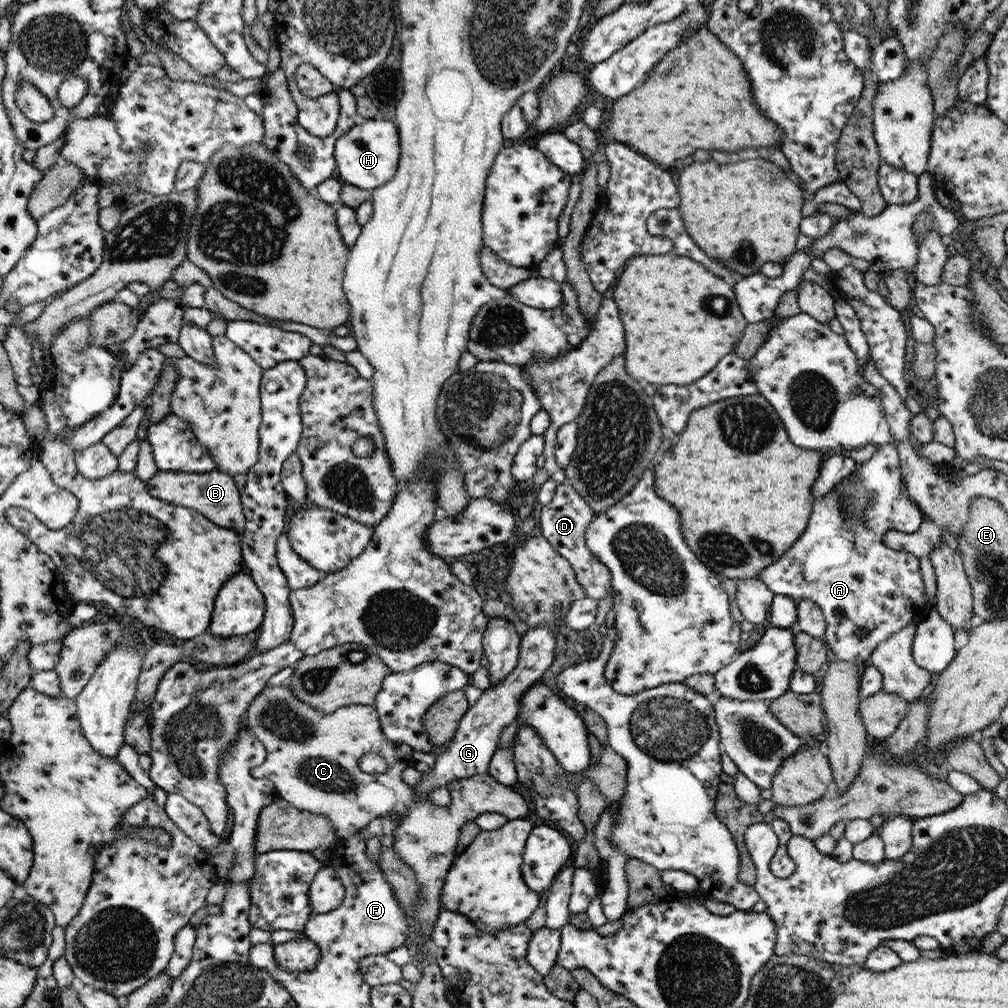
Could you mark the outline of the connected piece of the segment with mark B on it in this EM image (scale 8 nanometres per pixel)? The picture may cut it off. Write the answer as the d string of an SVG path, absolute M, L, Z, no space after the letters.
M217 468L207 473L187 473L163 471L158 469L146 486L154 498L165 500L176 506L184 506L200 511L202 515L213 520L218 525L234 530L242 530L245 525L240 490L236 487L234 477L219 471Z

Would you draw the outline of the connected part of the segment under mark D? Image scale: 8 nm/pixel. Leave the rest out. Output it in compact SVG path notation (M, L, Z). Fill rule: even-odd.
M570 483L556 487L555 496L550 504L539 506L537 534L542 535L568 562L570 562L582 590L586 597L595 601L608 598L614 594L610 571L604 566L586 546L586 527L598 513L594 513L590 506L579 496Z

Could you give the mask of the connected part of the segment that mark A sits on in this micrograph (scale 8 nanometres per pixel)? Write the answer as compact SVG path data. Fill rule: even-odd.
M893 444L878 446L878 449L870 459L857 463L857 467L851 472L850 480L856 484L862 482L873 498L871 498L870 508L866 508L863 516L847 516L841 494L836 491L836 487L829 490L825 496L818 498L814 502L814 510L809 518L806 530L802 533L802 538L796 542L780 557L778 562L768 565L758 578L766 583L766 586L775 595L787 595L797 603L800 600L811 600L818 604L822 610L827 624L823 639L828 644L828 649L834 653L838 660L846 662L859 662L868 660L874 650L882 645L896 632L900 632L904 626L910 622L922 622L931 611L932 606L928 603L925 595L925 586L920 572L920 560L910 552L898 552L888 548L882 542L882 535L888 529L896 529L904 532L914 532L922 524L923 514L918 506L915 506L904 492L904 480L902 480L902 470L900 470L900 456ZM865 628L867 633L859 636L857 632Z

